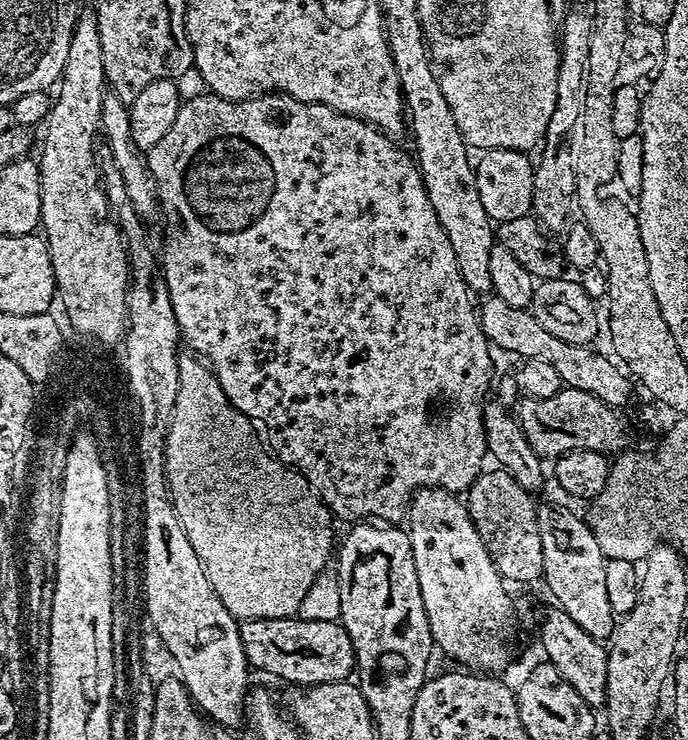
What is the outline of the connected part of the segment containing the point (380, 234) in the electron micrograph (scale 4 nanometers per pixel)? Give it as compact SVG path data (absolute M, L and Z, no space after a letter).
M282 92L250 96L245 100L227 100L215 94L201 94L198 98L181 103L178 118L174 118L174 126L170 126L170 130L166 130L166 138L162 138L162 142L158 142L146 152L148 168L152 171L163 211L166 216L168 212L168 220L172 223L172 229L169 230L168 237L164 240L162 271L170 294L170 302L174 306L174 318L180 327L183 343L185 345L188 343L192 347L189 349L195 355L207 361L212 372L218 378L226 398L238 411L243 412L253 421L261 422L260 420L264 420L262 432L272 455L288 467L301 472L308 479L308 484L312 489L319 494L320 500L328 507L333 517L340 519L341 516L342 519L348 520L347 522L360 522L365 518L375 518L380 522L403 521L413 496L422 488L445 488L447 492L467 493L485 467L484 460L486 461L488 456L482 410L486 403L486 397L489 395L489 393L487 394L488 383L491 385L494 380L494 375L492 376L493 349L480 325L477 305L458 270L458 262L454 258L454 246L450 246L450 238L446 238L446 230L442 230L442 222L438 222L438 214L434 214L434 206L430 206L430 198L426 194L424 179L420 177L420 169L415 159L409 153L407 156L392 140L395 139L391 135L381 132L376 125L369 124L368 121L359 116L348 116L347 113L339 112L326 104L307 104L293 96L286 96Z

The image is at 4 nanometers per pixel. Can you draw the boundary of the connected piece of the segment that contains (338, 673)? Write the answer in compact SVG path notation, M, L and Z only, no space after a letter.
M295 616L286 619L248 619L239 625L249 665L278 678L298 682L297 685L309 686L347 679L355 667L356 655L349 632L337 620Z

